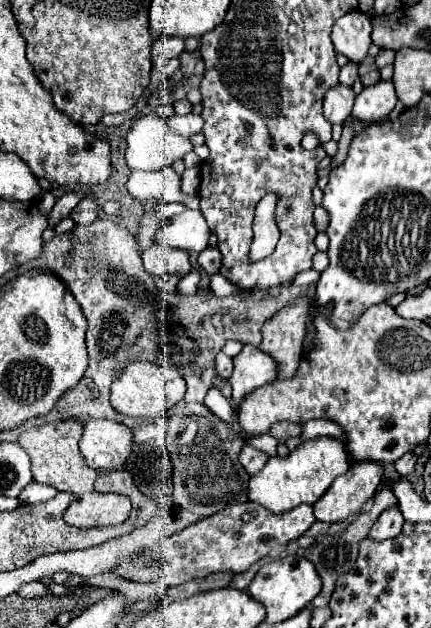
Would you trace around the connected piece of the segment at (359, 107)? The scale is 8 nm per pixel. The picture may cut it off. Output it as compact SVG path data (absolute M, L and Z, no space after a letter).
M379 81L371 87L365 87L357 95L351 119L367 123L367 125L379 123L379 121L389 117L395 103L397 103L397 95L395 95L393 83L391 81Z

